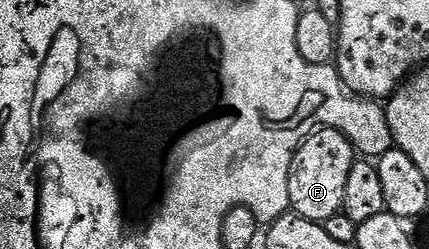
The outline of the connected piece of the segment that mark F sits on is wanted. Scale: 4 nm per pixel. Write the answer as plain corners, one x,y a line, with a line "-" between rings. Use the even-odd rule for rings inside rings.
330,128
314,130
297,148
291,161
287,177
291,210
300,218
320,224
340,213
345,200
345,183
356,161
356,147
341,132

